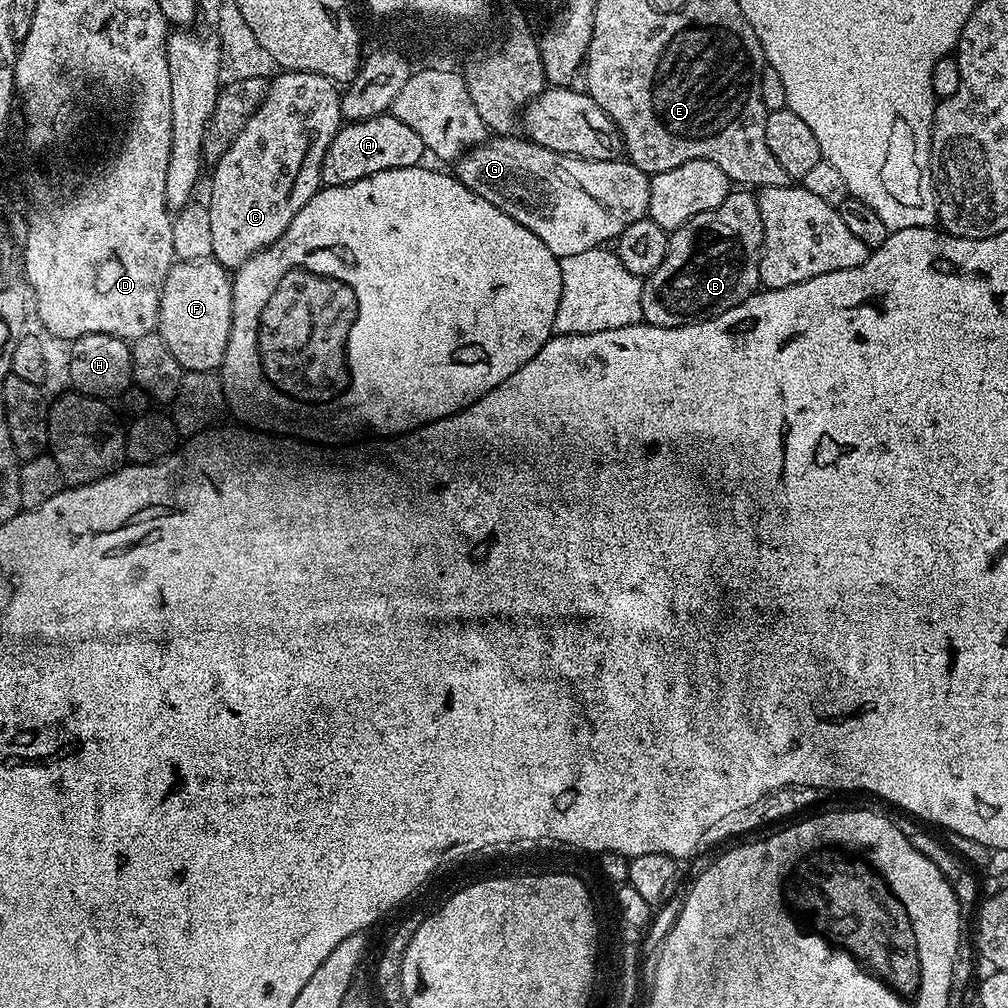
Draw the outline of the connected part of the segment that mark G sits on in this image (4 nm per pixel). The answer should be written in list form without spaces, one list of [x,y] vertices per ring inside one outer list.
[[[520,134],[493,135],[485,139],[483,144],[468,149],[455,161],[454,168],[456,179],[474,190],[474,194],[486,198],[486,202],[498,206],[498,210],[510,214],[510,218],[526,226],[526,230],[538,234],[538,238],[542,238],[542,242],[557,258],[582,254],[582,250],[607,245],[615,241],[622,234],[622,230],[630,226],[630,222],[638,222],[648,216],[649,173],[638,170],[638,166],[624,158],[587,160],[581,156],[546,150],[546,146],[538,146],[533,140]]]

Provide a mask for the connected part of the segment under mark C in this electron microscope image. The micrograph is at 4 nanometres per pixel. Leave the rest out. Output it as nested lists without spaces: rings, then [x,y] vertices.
[[[284,70],[279,75],[273,84],[267,85],[264,100],[211,169],[212,185],[209,186],[206,197],[214,241],[211,259],[229,270],[239,268],[255,252],[270,247],[283,234],[286,226],[290,226],[294,214],[298,214],[298,210],[302,210],[302,206],[306,206],[306,202],[310,202],[310,198],[314,198],[314,194],[320,191],[320,171],[326,150],[342,126],[342,92],[337,81],[313,72]]]

